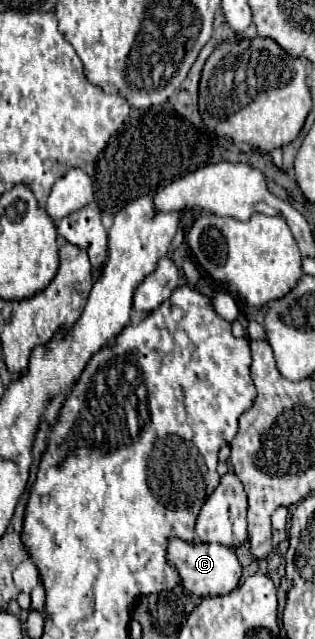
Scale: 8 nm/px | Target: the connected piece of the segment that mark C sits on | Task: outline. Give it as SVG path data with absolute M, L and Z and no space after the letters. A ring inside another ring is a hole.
M170 539L168 545L168 561L178 569L182 587L188 589L194 597L208 597L208 595L228 595L238 587L242 577L242 565L236 559L234 549L224 547L220 543L184 543L180 539Z

